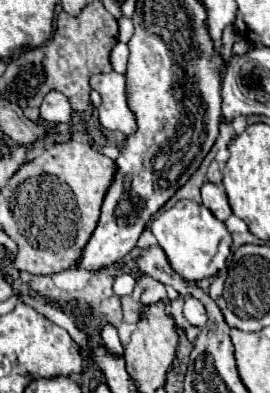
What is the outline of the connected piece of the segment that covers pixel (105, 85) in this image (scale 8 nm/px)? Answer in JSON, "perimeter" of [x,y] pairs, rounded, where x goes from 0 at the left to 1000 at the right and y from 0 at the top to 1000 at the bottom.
{"perimeter":[[[433,183],[359,188],[337,198],[337,219],[374,239],[374,270],[367,270],[374,321],[396,331],[441,331],[456,341],[493,341],[500,295],[470,275],[463,193]]]}

